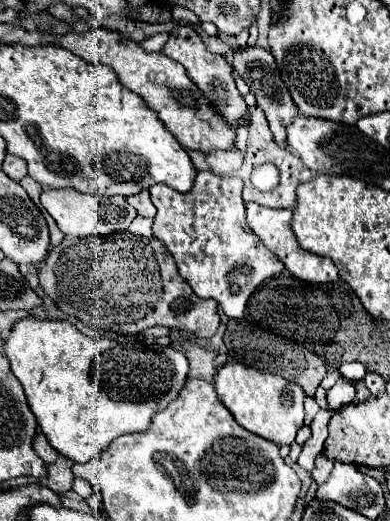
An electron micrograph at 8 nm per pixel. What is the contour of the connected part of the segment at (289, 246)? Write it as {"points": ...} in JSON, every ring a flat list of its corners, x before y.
{"points":[[247,203,247,225,261,239,261,243,267,245,267,249,273,251,283,261,285,269,293,277,297,277,301,281,309,281,309,283,335,283,339,279,339,273,337,273,337,267,333,265,333,261,327,257,313,255,299,247,299,243,291,231,291,215,293,213,289,209,271,209,271,207,263,207,257,203]]}

